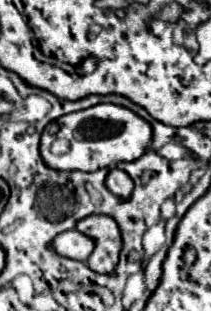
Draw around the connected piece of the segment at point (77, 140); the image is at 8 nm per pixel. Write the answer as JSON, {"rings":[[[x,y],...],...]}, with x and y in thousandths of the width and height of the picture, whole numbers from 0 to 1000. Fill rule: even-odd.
{"rings":[[[474,331],[427,350],[398,350],[389,370],[370,370],[370,383],[275,383],[237,395],[190,447],[190,498],[209,524],[265,550],[464,550],[483,537],[531,543],[569,518],[654,511],[711,466],[711,447],[720,415],[673,376],[635,370],[597,344]],[[256,447],[322,447],[332,453],[322,492],[256,498],[237,479]]]}

